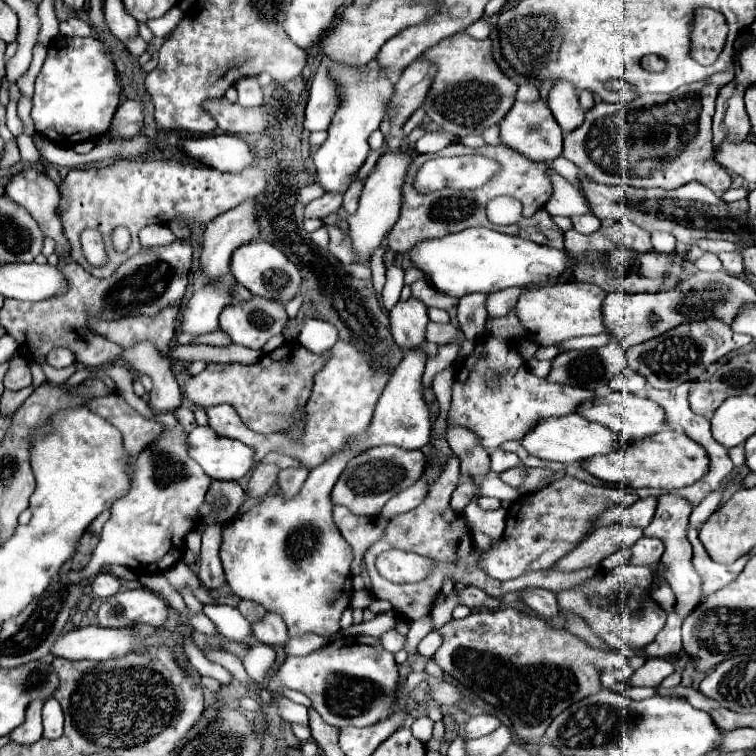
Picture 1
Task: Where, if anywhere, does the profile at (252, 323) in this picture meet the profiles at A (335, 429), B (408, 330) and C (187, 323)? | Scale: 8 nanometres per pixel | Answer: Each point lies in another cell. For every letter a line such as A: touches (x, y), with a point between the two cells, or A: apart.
A: apart
B: apart
C: touches (219, 314)

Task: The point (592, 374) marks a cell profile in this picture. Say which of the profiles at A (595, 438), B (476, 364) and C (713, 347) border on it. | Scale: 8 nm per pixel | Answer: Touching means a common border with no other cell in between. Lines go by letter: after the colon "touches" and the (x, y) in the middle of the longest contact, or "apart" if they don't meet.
A: apart
B: touches (572, 385)
C: touches (626, 359)

